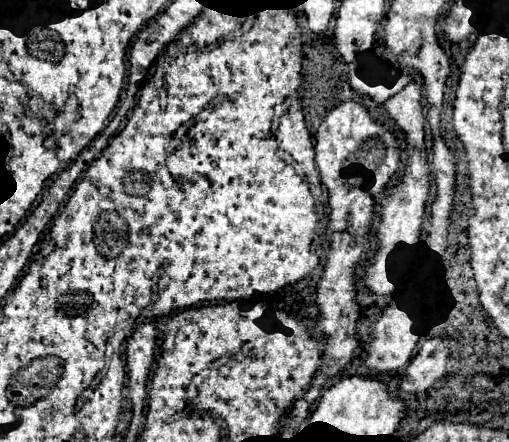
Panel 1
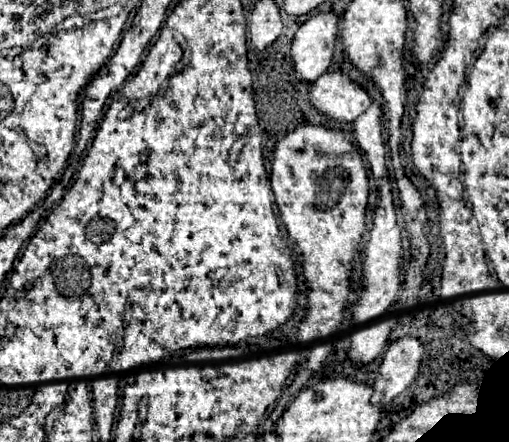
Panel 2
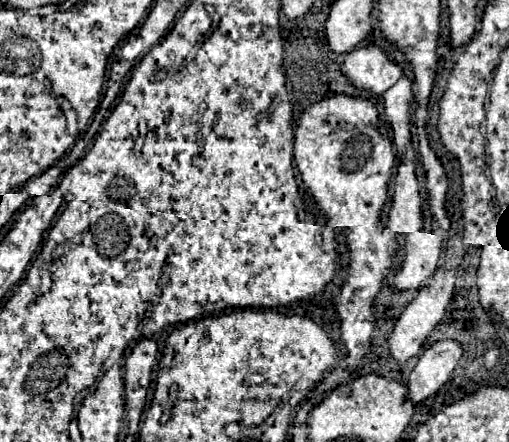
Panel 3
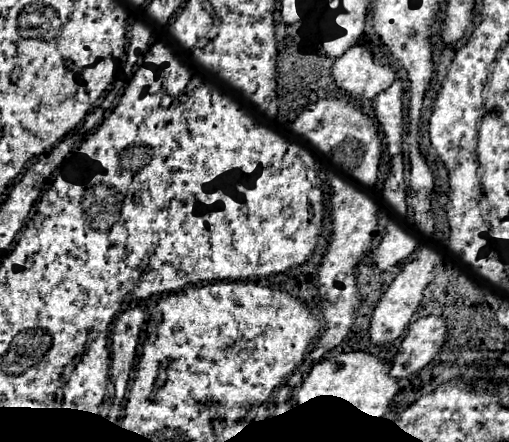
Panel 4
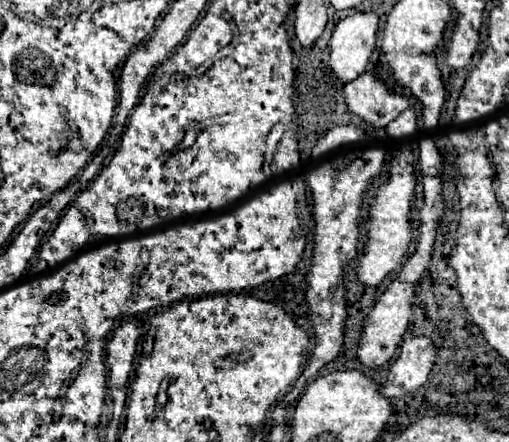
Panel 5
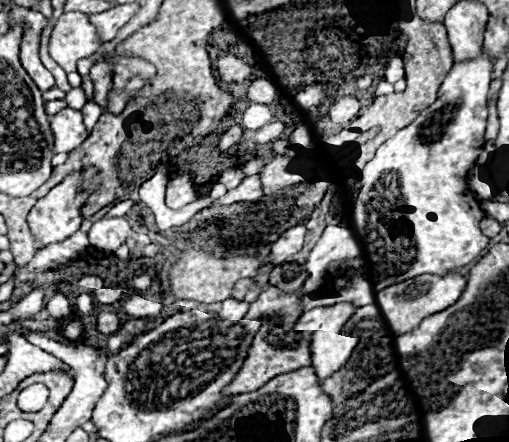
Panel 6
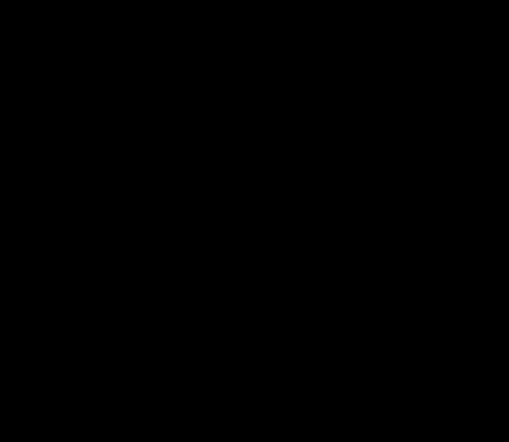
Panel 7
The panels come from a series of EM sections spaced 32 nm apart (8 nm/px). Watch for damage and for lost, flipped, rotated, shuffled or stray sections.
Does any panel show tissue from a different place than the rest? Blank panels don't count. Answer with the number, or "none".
6

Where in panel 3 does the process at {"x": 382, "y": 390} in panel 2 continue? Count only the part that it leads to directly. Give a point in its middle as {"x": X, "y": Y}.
{"x": 440, "y": 361}

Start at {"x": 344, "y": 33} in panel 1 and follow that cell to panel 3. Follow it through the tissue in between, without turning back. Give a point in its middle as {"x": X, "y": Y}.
{"x": 350, "y": 21}

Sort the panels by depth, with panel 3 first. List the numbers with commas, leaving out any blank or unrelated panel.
3, 2, 4, 5, 1

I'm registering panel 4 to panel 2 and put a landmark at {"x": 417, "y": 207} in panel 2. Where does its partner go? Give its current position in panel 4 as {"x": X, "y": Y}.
{"x": 429, "y": 184}

